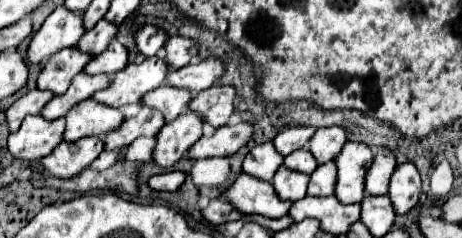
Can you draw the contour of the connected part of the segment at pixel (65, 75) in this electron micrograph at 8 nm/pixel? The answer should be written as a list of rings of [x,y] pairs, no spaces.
[[[68,47],[60,53],[54,53],[52,59],[46,61],[46,67],[38,77],[38,89],[50,89],[52,93],[62,95],[68,89],[72,77],[78,75],[84,65],[90,63],[90,59],[90,53],[84,53],[76,47]]]

